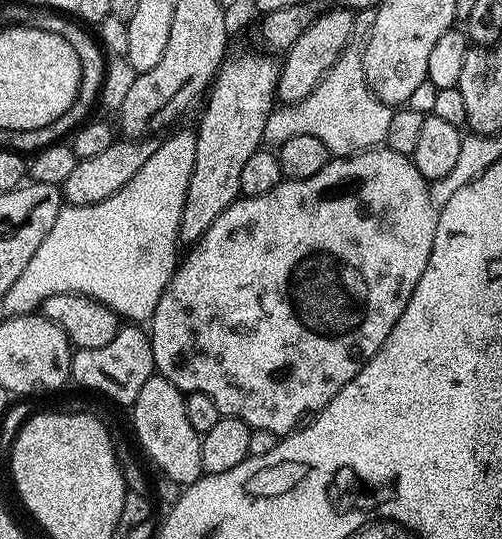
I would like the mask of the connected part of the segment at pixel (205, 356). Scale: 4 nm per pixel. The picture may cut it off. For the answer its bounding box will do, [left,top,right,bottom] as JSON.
[151,145,439,437]

